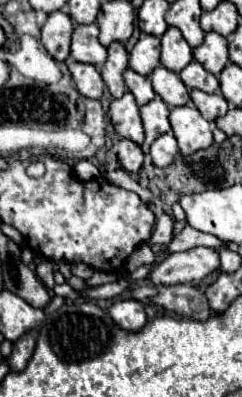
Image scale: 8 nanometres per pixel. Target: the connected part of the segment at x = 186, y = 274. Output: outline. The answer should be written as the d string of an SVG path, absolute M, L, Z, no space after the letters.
M191 248L169 254L151 272L153 284L197 284L219 268L219 252L213 248Z

